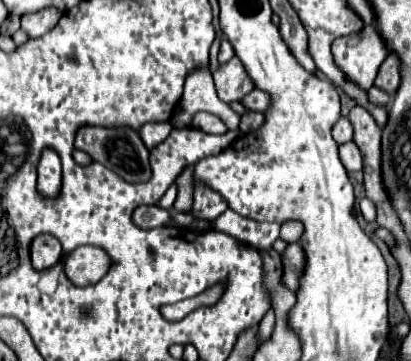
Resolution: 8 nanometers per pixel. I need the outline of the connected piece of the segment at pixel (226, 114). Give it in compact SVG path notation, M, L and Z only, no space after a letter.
M209 65L199 67L197 71L193 69L187 79L185 79L185 91L181 97L183 103L183 117L175 115L175 119L171 119L173 127L189 127L191 123L191 115L199 113L199 111L207 111L213 115L219 115L219 119L223 119L223 123L235 131L239 129L239 121L241 117L223 101L219 101L217 93L215 93L215 85L213 85L213 73L209 69Z

